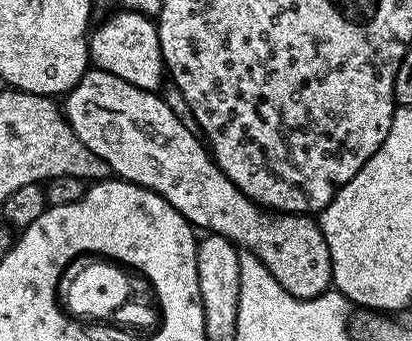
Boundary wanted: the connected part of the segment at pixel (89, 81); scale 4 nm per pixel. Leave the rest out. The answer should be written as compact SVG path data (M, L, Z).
M89 69L76 87L68 92L63 100L62 110L78 141L82 141L86 149L93 151L113 176L157 191L162 198L170 201L170 205L174 205L174 209L178 209L178 213L182 213L182 217L188 219L193 228L204 233L221 235L247 254L256 255L258 261L266 265L274 281L278 281L278 285L286 289L286 293L299 299L313 299L332 287L330 249L326 249L326 237L322 237L319 222L315 218L295 213L265 213L252 200L246 198L232 184L230 177L222 173L201 136L186 129L186 125L182 125L182 121L174 117L174 109L170 109L170 105L166 105L164 98L156 91L138 88L114 73Z

